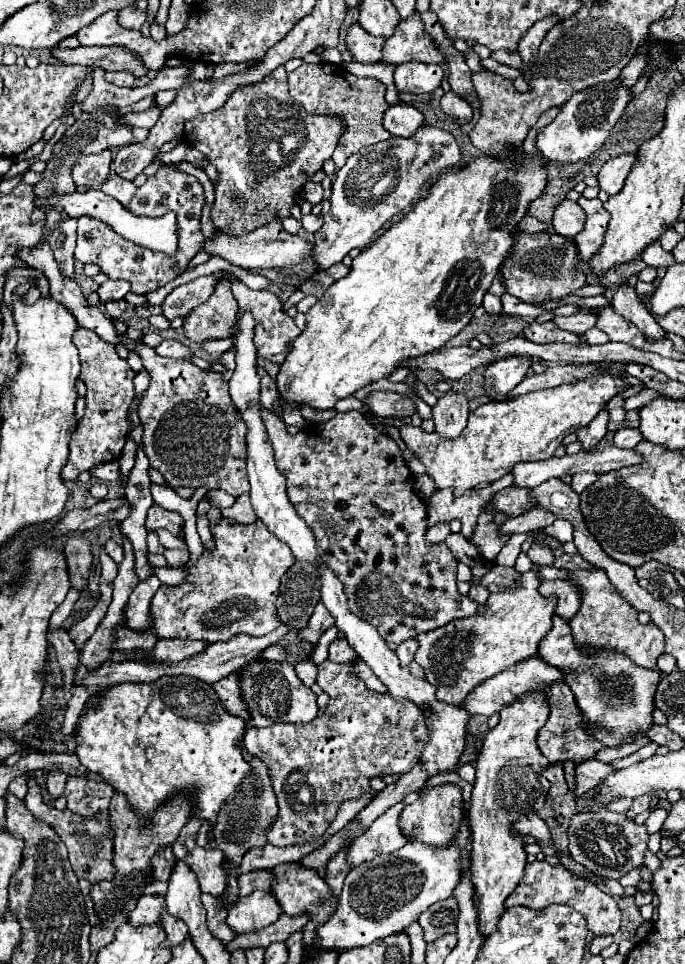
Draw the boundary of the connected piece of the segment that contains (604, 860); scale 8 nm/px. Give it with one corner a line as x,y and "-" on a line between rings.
599,810
599,812
579,812
571,818
569,828
569,854
575,862
583,864
587,870
603,876
619,880
625,872
643,864
643,854
647,850
649,834
645,826
637,826
625,814

